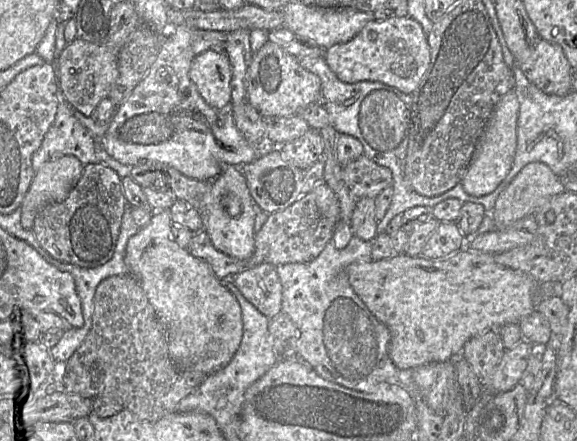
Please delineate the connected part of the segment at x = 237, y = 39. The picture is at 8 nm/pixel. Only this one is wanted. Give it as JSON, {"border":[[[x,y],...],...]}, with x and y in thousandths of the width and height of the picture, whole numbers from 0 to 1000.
{"border":[[[426,66],[399,73],[386,104],[386,113],[397,132],[402,156],[400,238],[430,231],[425,175],[438,127],[432,84],[433,70]]]}

